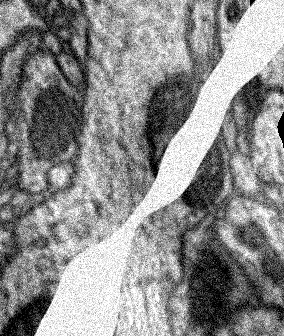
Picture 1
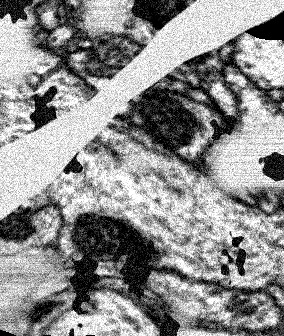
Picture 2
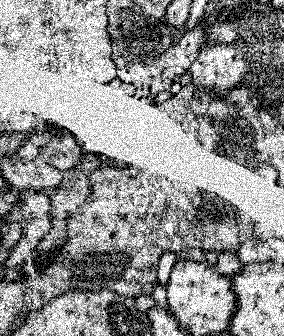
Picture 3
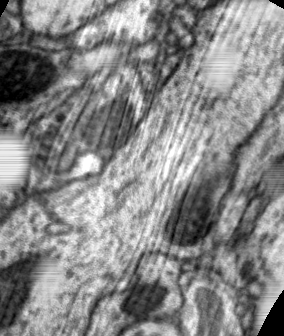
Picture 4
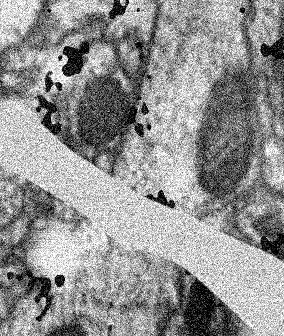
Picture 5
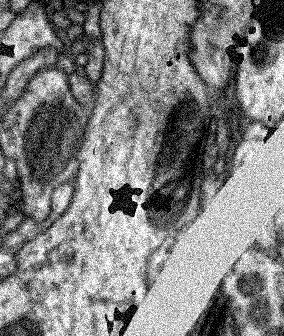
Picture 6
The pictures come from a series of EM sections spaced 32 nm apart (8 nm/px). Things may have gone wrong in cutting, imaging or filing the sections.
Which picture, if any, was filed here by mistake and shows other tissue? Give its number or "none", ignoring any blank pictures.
3

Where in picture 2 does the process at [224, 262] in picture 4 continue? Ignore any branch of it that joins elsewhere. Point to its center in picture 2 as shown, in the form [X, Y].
[55, 281]

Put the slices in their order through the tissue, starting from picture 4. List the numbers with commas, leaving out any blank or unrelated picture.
4, 2, 5, 1, 6

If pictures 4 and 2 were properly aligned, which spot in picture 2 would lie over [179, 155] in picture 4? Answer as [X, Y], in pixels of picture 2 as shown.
[151, 213]

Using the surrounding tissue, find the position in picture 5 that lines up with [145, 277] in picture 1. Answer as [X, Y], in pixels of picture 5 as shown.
[135, 303]

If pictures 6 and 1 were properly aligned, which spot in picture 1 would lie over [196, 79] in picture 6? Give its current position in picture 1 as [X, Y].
[189, 53]

